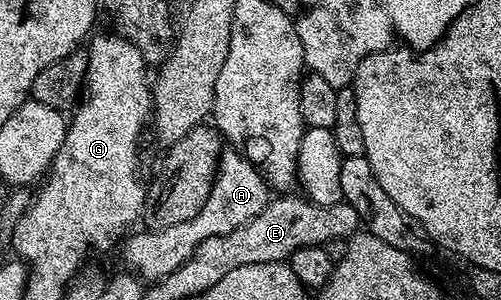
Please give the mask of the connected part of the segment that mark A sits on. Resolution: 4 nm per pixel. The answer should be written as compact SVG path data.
M227 148L218 160L218 175L202 210L188 223L176 223L170 229L151 232L150 241L154 245L137 245L136 242L127 240L122 257L143 282L159 281L179 269L200 247L200 243L218 235L228 235L236 231L236 227L244 227L244 223L256 219L256 215L260 215L260 211L264 211L271 200L272 190L266 184L262 170L242 156L237 148Z

